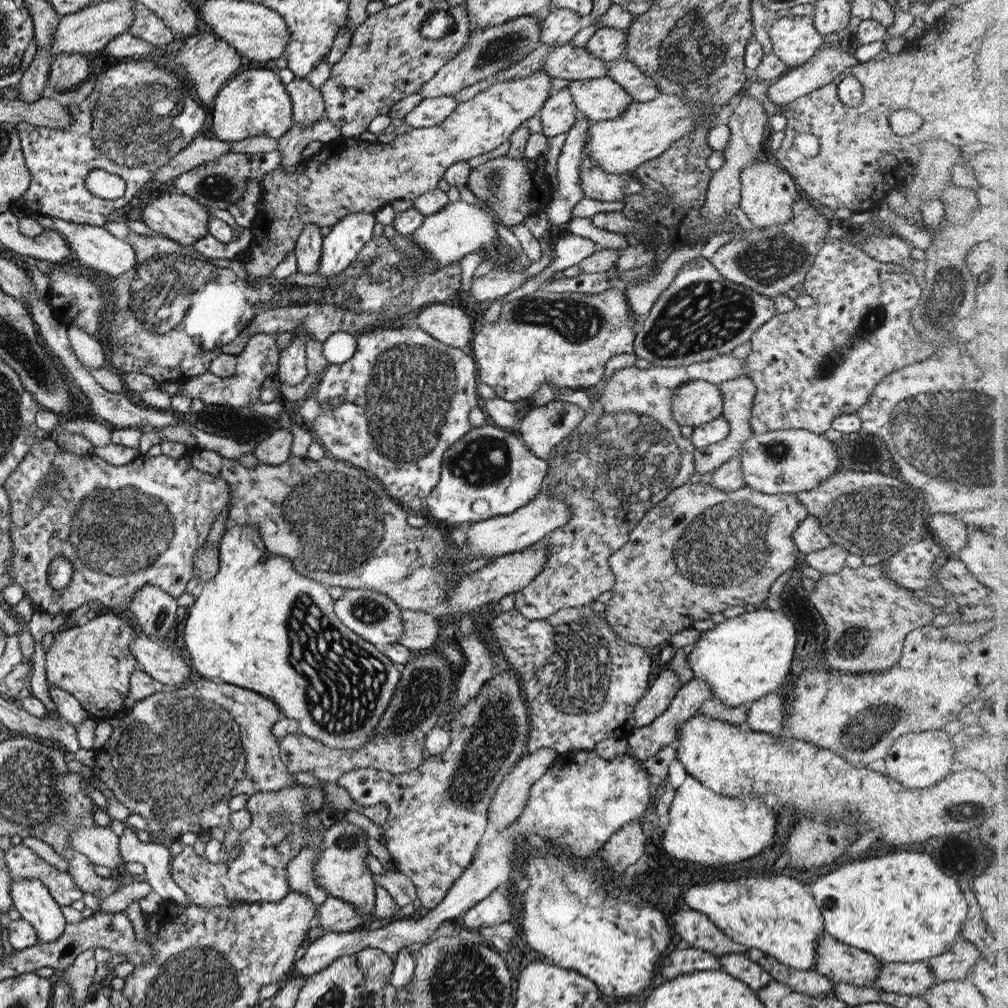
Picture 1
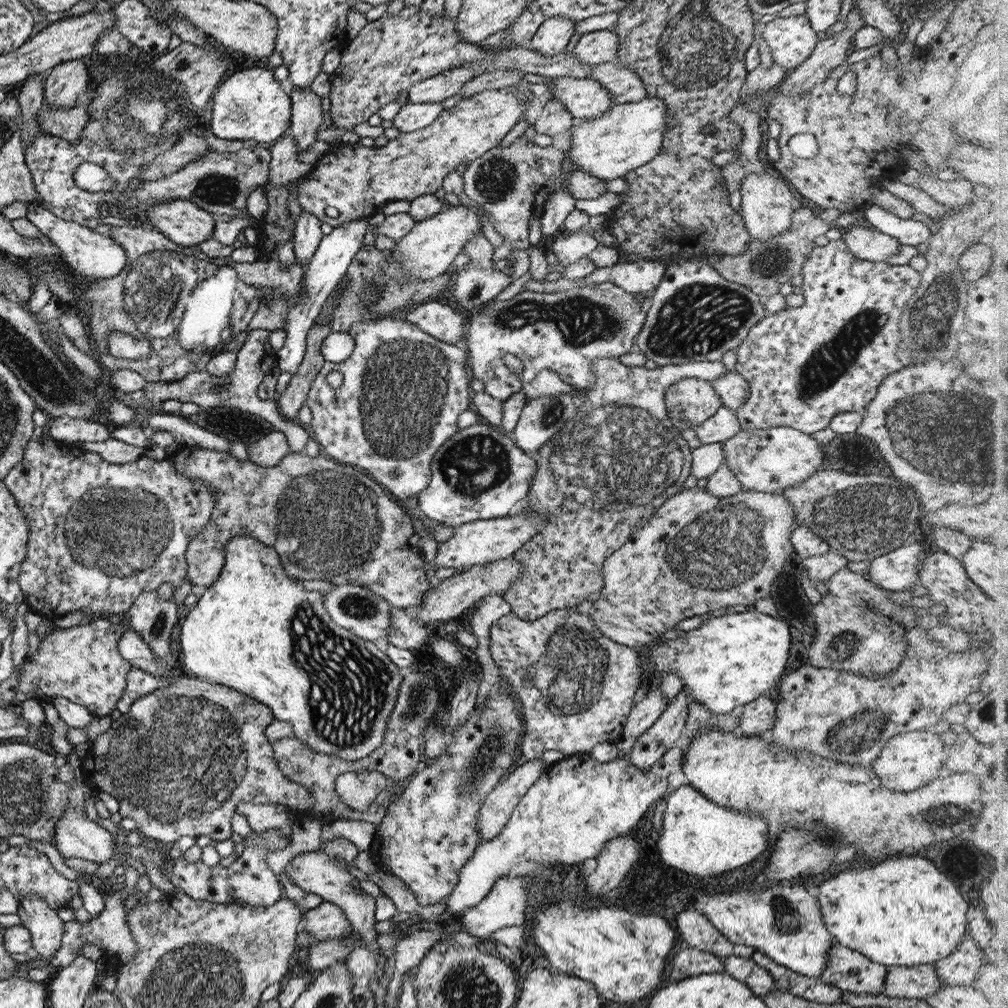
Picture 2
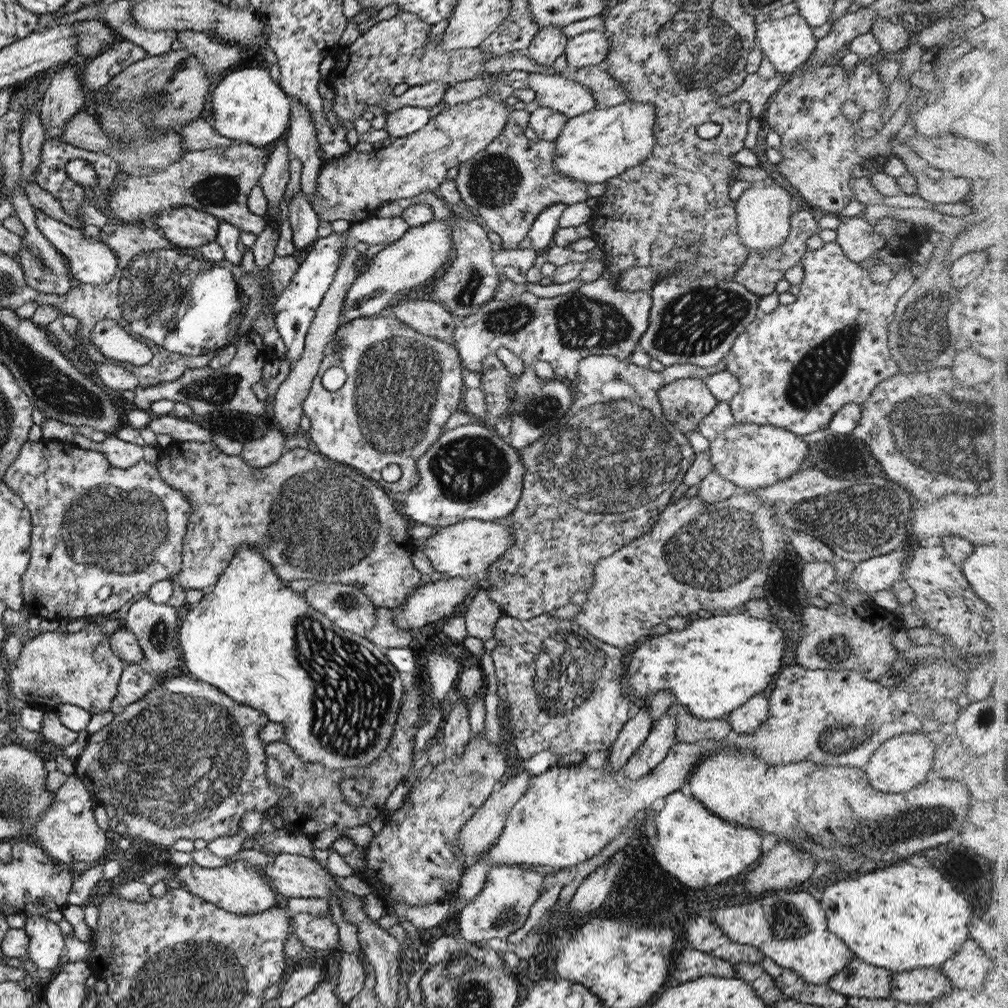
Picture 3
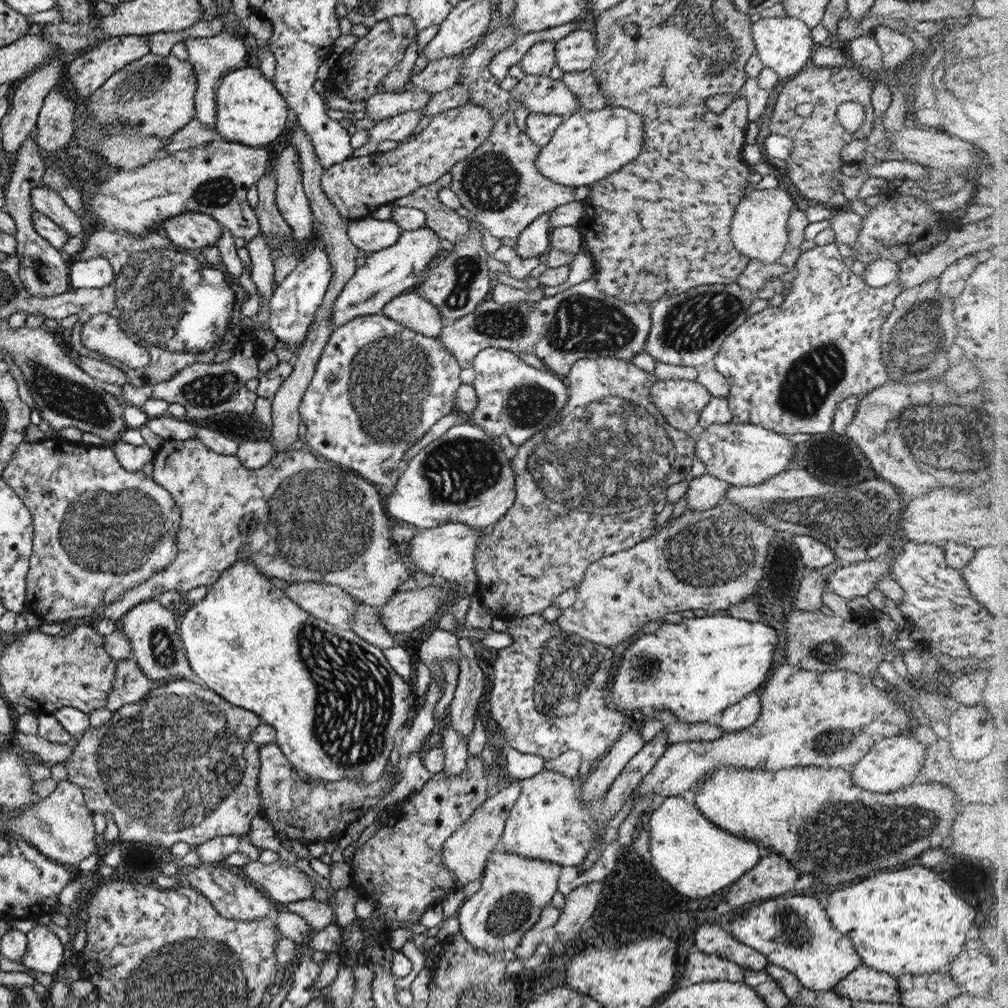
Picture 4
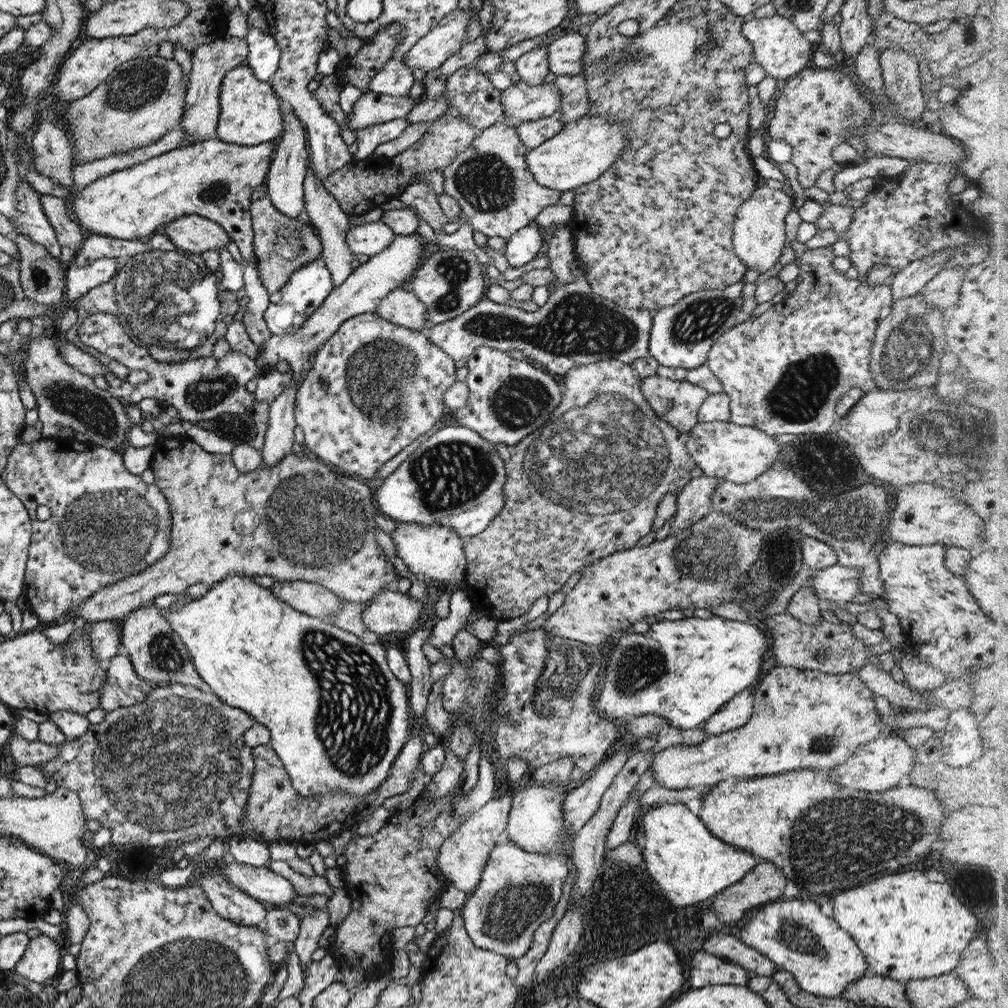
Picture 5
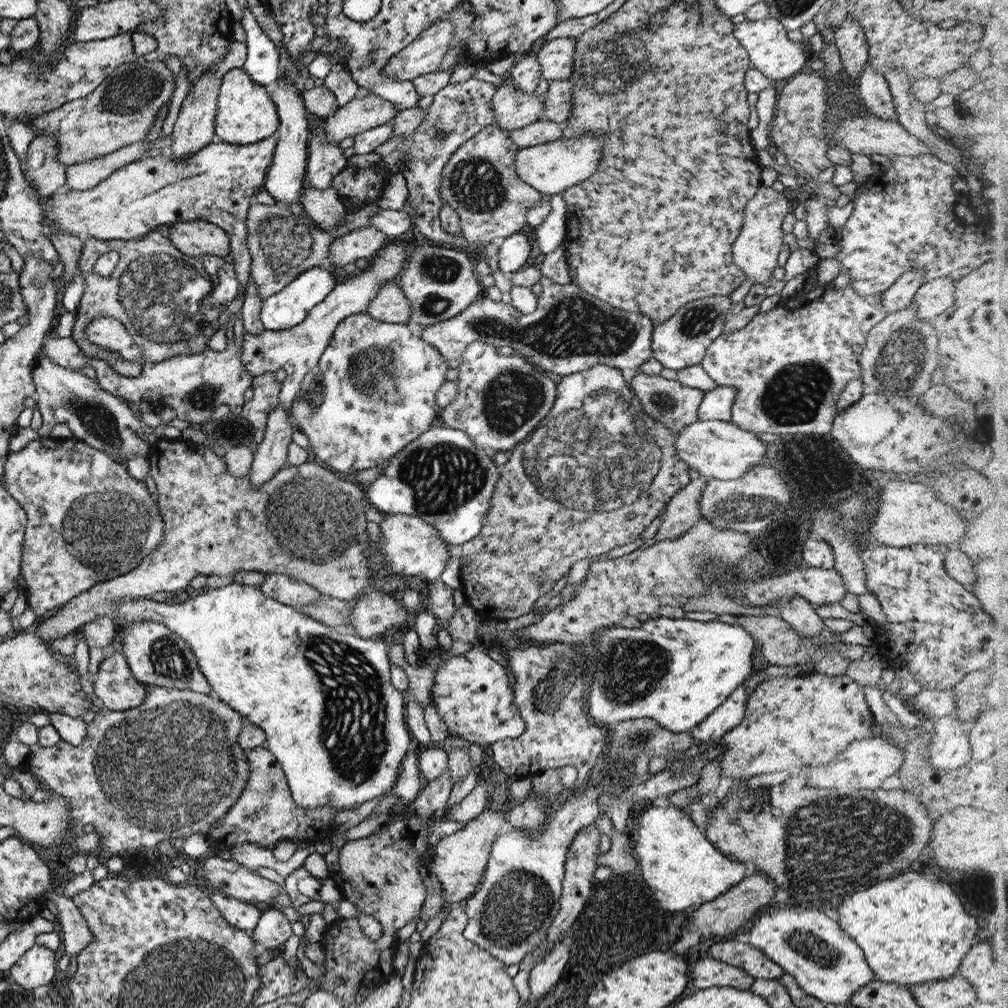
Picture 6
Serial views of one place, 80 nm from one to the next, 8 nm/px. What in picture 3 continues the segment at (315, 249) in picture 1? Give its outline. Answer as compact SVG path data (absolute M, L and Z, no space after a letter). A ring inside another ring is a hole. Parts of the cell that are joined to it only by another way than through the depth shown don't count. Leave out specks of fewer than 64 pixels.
M302 192L289 201L289 224L292 232L292 243L300 257L316 241L318 216L310 207L309 201Z

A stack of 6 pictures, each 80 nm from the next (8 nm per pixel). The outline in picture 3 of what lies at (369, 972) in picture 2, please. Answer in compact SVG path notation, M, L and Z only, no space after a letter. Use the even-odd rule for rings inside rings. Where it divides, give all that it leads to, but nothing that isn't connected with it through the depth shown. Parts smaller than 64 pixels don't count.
M343 953L338 963L338 979L335 984L335 996L346 1005L349 1000L363 989L365 972L359 961L363 953Z

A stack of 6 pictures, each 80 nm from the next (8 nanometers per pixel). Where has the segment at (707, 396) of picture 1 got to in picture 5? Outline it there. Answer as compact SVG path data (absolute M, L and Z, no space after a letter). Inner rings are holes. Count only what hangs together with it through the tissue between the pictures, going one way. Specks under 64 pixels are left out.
M656 374L642 377L639 388L655 414L680 433L688 433L696 426L699 407L708 395L700 386Z

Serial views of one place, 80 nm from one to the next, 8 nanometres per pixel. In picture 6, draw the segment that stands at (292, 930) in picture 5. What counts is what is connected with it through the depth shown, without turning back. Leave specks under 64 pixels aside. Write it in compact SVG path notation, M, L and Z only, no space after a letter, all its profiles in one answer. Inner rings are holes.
M278 907L262 909L256 927L251 930L255 944L263 944L263 948L281 948L282 943L292 935L291 924Z

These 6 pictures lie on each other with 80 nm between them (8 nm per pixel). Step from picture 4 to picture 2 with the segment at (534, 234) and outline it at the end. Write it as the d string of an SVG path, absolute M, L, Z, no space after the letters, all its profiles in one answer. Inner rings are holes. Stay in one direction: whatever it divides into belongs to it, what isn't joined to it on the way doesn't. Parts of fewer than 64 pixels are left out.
M557 190L543 203L539 214L541 241L549 238L555 231L561 230L563 220L574 209L574 198L568 190Z

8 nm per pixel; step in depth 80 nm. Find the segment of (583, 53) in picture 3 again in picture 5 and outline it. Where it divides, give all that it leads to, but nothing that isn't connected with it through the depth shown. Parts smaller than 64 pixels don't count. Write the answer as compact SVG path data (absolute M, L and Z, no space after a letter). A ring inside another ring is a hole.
M563 32L554 36L547 48L547 74L557 76L578 75L581 71L581 57L585 52L583 34Z

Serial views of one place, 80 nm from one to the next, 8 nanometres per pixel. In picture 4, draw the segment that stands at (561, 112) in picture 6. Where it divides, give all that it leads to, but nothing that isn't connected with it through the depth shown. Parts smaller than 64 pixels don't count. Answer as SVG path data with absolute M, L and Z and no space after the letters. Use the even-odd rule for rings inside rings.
M589 69L581 72L564 73L561 82L569 89L569 92L575 96L579 111L600 110L607 107L605 97L599 94L600 86L595 82L595 76Z

